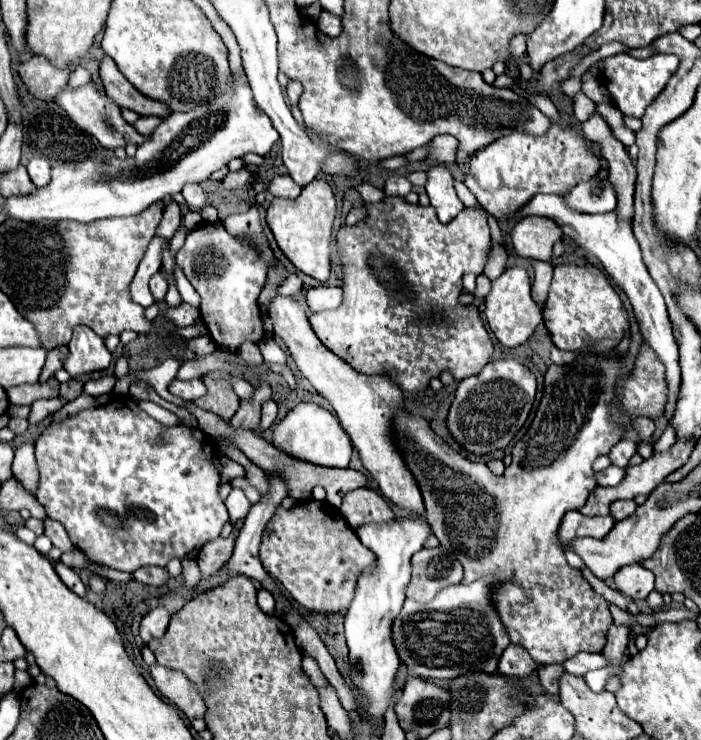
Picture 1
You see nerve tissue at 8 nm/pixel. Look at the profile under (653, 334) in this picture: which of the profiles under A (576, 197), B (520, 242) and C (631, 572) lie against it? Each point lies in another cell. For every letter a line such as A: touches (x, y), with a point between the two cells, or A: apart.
A: touches (584, 211)
B: touches (546, 217)
C: apart

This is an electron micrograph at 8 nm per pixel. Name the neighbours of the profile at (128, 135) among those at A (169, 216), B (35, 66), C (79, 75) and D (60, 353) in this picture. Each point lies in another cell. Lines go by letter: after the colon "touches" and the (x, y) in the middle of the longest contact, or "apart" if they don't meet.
A: apart
B: touches (59, 92)
C: touches (78, 86)
D: apart

